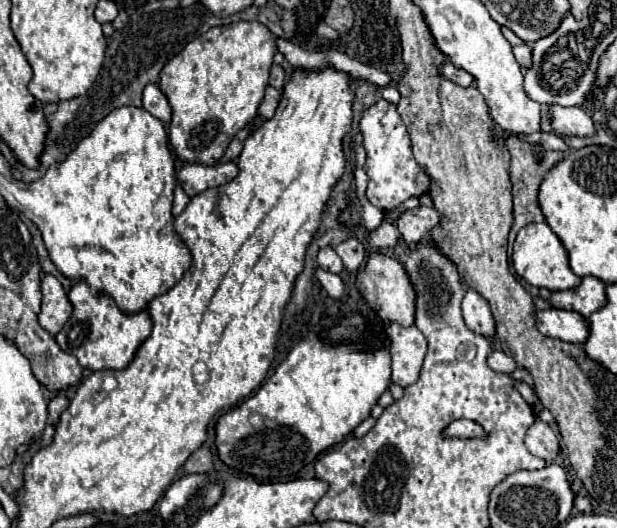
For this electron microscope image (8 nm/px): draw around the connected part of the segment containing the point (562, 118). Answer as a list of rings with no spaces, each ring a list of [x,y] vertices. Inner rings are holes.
[[[551,106],[553,112],[553,120],[547,118],[545,110],[543,110],[543,118],[541,118],[541,130],[543,132],[559,132],[559,134],[567,134],[567,136],[593,136],[595,134],[595,126],[593,120],[589,116],[589,112],[585,112],[581,106]]]

